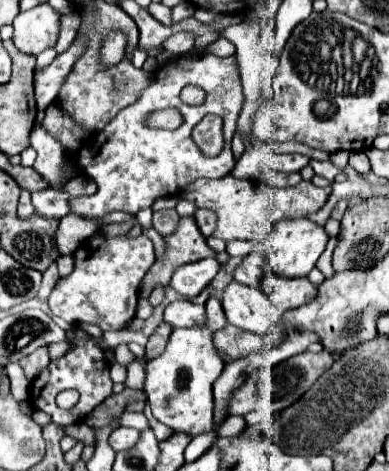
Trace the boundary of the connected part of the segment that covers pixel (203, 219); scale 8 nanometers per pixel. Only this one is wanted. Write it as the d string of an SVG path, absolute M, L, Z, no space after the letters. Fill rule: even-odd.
M198 209L194 213L194 219L196 219L196 223L198 223L198 227L200 227L204 237L210 237L214 233L214 229L216 229L216 213L214 211Z

